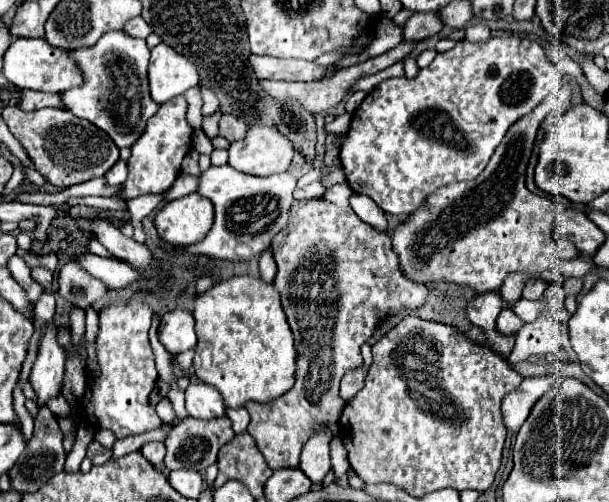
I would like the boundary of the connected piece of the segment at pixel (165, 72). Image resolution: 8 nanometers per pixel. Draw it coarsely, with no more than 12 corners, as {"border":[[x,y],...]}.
{"border":[[173,47],[151,49],[151,97],[163,105],[199,83],[195,65]]}

